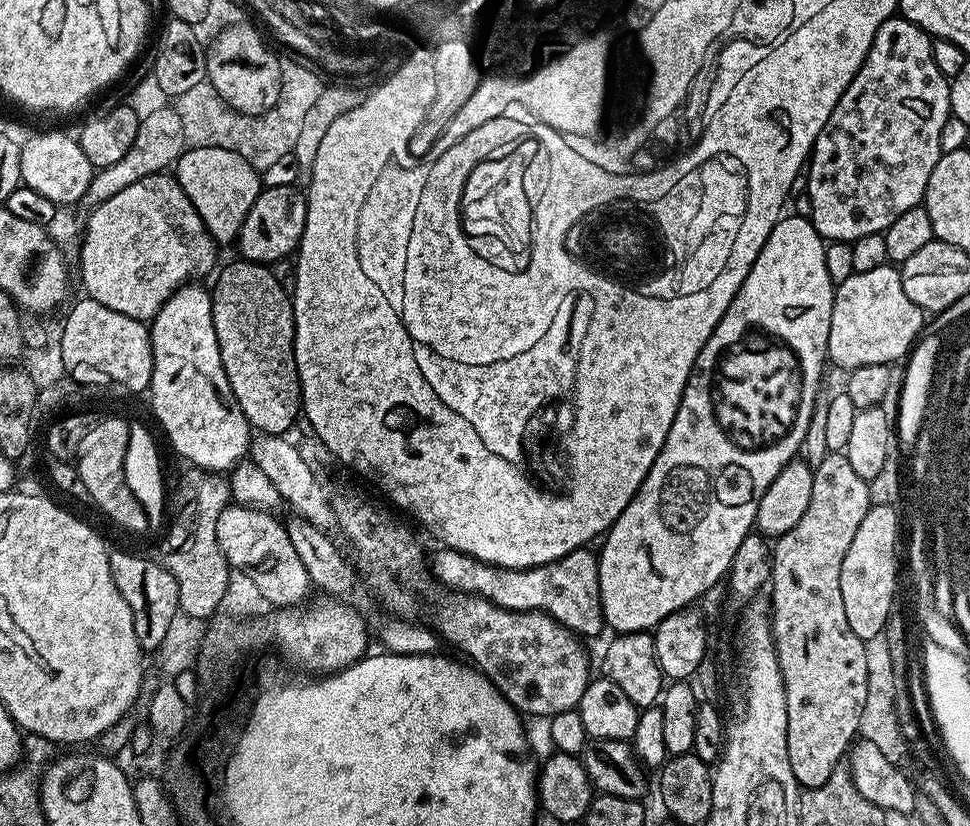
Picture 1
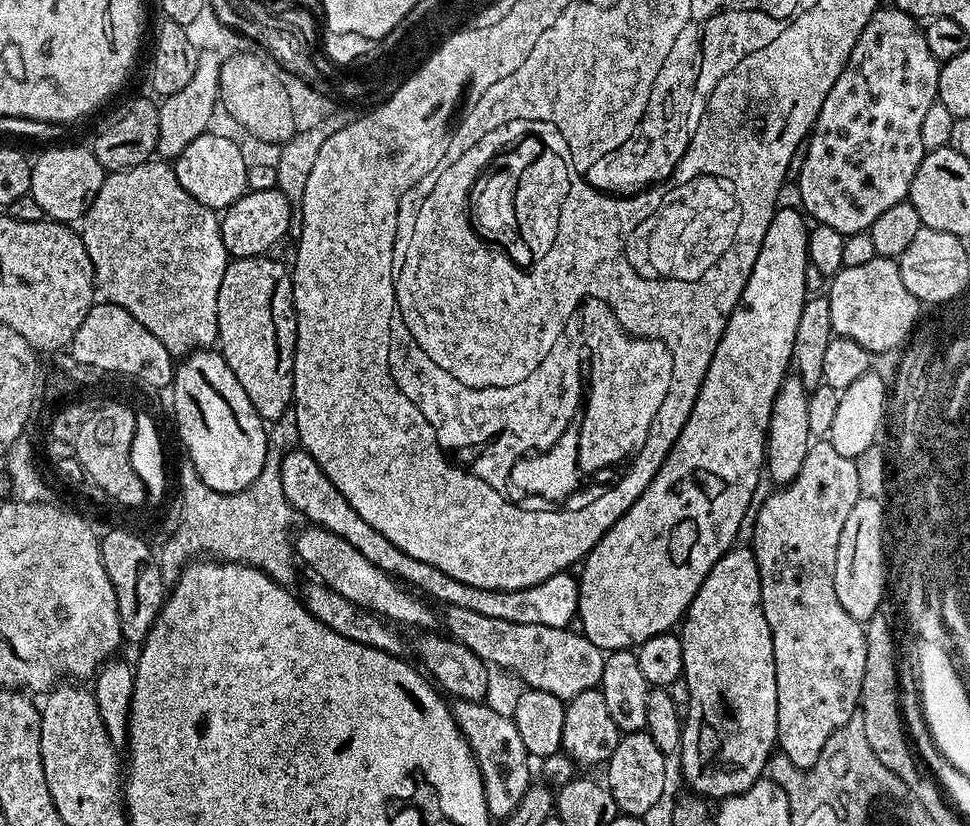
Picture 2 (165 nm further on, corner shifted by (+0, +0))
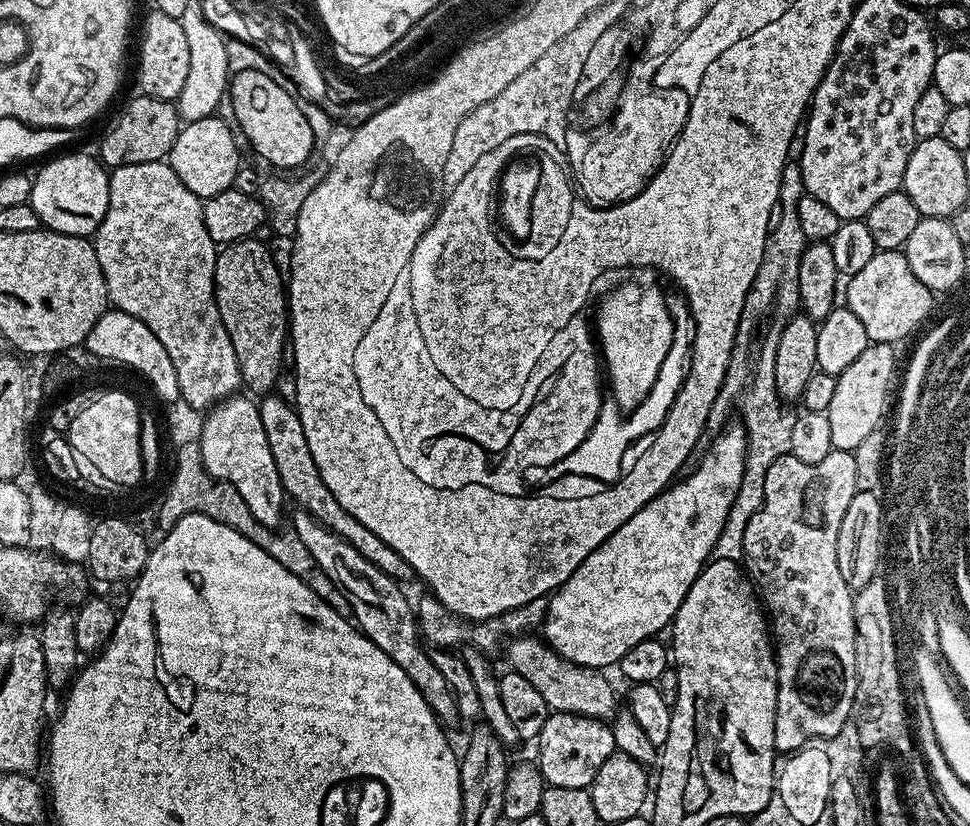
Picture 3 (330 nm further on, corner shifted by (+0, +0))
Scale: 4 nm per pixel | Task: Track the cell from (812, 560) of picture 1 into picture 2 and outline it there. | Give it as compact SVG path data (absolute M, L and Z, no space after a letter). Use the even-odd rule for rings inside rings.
M824 438L817 439L810 446L806 454L806 462L802 462L802 470L798 470L798 478L794 482L783 485L773 496L764 500L760 513L756 516L756 525L750 528L752 534L751 549L755 552L758 568L761 576L761 608L766 614L766 622L770 626L770 634L774 642L774 674L778 682L778 726L776 727L776 738L778 748L786 758L790 758L796 768L812 768L814 762L820 760L822 746L846 722L850 722L852 716L857 715L860 702L860 691L862 690L862 678L866 674L866 650L868 649L868 638L863 623L856 621L842 610L842 602L838 602L838 590L834 590L834 570L838 562L838 538L842 538L842 526L846 526L846 518L850 518L850 510L861 498L860 487L858 486L858 470L856 461L838 454L834 446Z

